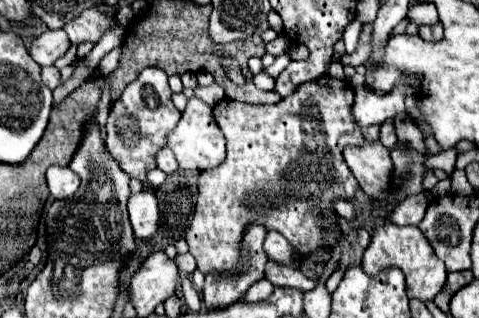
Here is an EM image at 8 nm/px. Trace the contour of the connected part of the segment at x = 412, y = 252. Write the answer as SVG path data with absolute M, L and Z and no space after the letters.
M386 222L382 228L374 232L374 238L370 246L364 252L362 258L362 270L370 276L382 272L384 268L400 268L406 276L406 292L410 298L418 298L422 302L434 300L434 296L444 288L446 284L446 268L442 260L432 252L432 246L424 238L418 226L396 226L392 222Z

